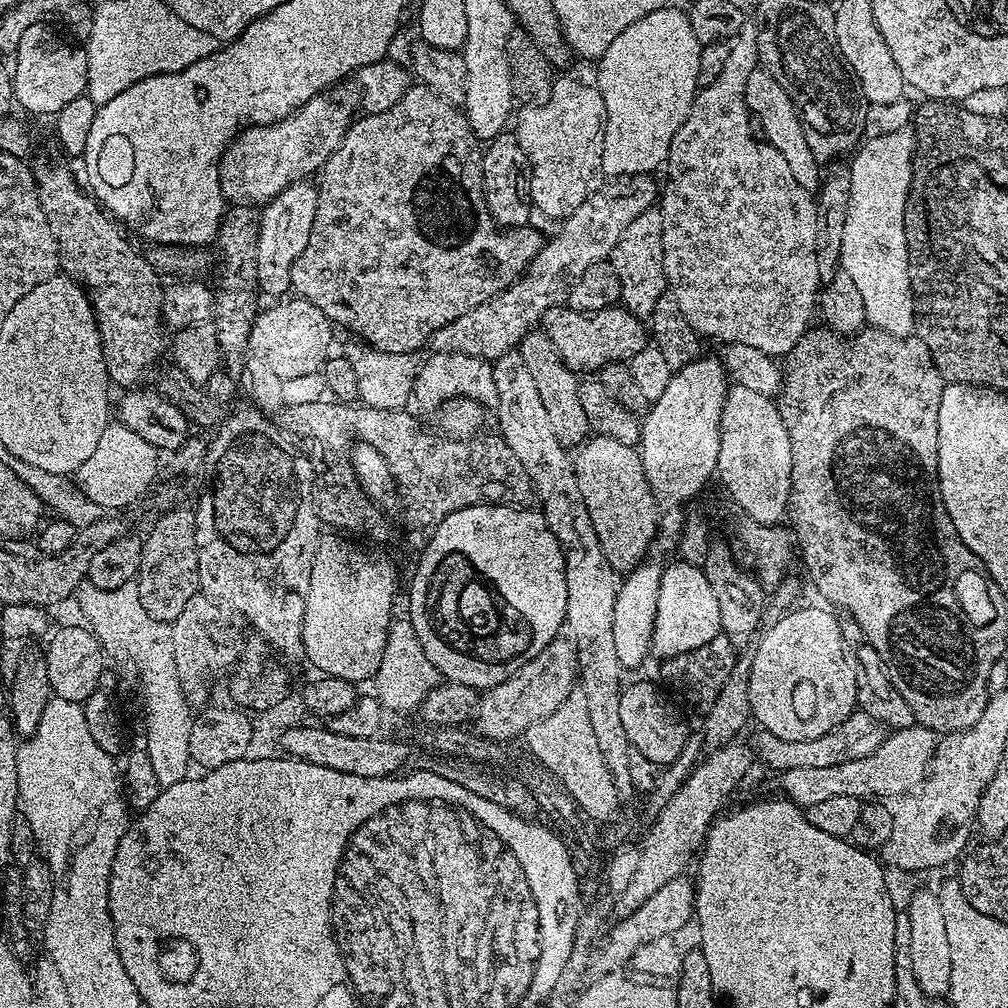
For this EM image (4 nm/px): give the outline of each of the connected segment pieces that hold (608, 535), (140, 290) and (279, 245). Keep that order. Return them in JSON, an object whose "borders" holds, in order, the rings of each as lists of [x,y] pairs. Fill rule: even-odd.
{"borders":[[[[596,434],[591,438],[593,440],[585,439],[585,444],[574,452],[578,484],[584,484],[584,472],[604,472],[604,476],[600,476],[596,484],[588,484],[579,498],[588,508],[609,568],[613,573],[627,574],[647,557],[652,541],[658,535],[656,500],[636,448],[609,436]],[[608,500],[612,500],[612,504],[608,504]]],[[[44,164],[40,169],[38,167],[35,169],[34,175],[42,214],[46,214],[50,234],[54,234],[56,239],[59,267],[63,275],[69,280],[76,281],[79,287],[87,291],[88,300],[96,315],[96,325],[100,331],[108,379],[115,387],[117,384],[118,387],[124,388],[123,390],[139,389],[140,383],[151,374],[153,364],[158,363],[160,355],[163,352],[165,355],[166,352],[166,336],[164,340],[166,329],[164,321],[160,318],[162,294],[165,290],[162,277],[160,273],[152,269],[146,258],[136,254],[127,240],[129,237],[109,219],[105,209],[85,191],[82,184],[82,189],[80,189],[80,184],[72,177],[70,169],[63,168],[60,164]]],[[[309,181],[292,183],[261,209],[257,280],[262,292],[282,296],[291,289],[290,272],[293,264],[310,242],[314,216],[317,213],[317,194],[317,187]]]]}

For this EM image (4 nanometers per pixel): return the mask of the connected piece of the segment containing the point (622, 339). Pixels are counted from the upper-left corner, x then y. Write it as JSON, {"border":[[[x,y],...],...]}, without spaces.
{"border":[[[559,306],[550,308],[544,313],[542,327],[548,335],[548,340],[553,344],[555,355],[563,367],[577,374],[592,374],[595,368],[608,364],[628,353],[631,347],[641,347],[642,340],[636,337],[634,329],[628,325],[629,317],[623,311],[604,310],[601,316],[579,312],[575,306]]]}

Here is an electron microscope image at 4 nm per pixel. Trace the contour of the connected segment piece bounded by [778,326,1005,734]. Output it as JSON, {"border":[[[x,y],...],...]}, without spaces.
{"border":[[[827,326],[809,327],[803,337],[786,355],[786,359],[782,364],[783,371],[783,385],[778,392],[778,407],[782,421],[788,428],[788,437],[793,442],[800,442],[800,440],[812,440],[812,481],[804,486],[800,482],[795,483],[792,488],[792,493],[789,496],[790,510],[792,515],[791,527],[794,529],[795,539],[798,541],[798,552],[804,555],[804,564],[809,568],[808,576],[812,579],[812,584],[816,588],[820,588],[820,592],[824,596],[832,596],[832,600],[836,604],[841,604],[842,607],[848,608],[847,615],[856,620],[858,626],[861,628],[861,634],[866,644],[872,647],[877,654],[877,657],[885,665],[889,678],[892,680],[894,687],[897,688],[898,693],[902,694],[902,698],[909,703],[909,709],[912,711],[915,723],[917,725],[924,725],[927,728],[932,728],[937,734],[945,734],[951,732],[960,732],[966,726],[973,726],[979,722],[980,711],[986,703],[986,697],[989,695],[988,679],[990,678],[990,670],[994,666],[994,662],[1001,659],[1004,653],[1004,640],[1000,637],[1000,624],[996,621],[996,604],[992,601],[993,589],[990,587],[990,581],[983,571],[978,567],[978,561],[975,554],[969,550],[962,542],[962,538],[958,534],[958,530],[954,530],[954,522],[950,518],[950,514],[946,510],[946,506],[938,502],[938,481],[936,479],[936,467],[938,466],[938,406],[942,398],[942,390],[944,389],[945,381],[940,378],[940,371],[934,366],[930,350],[917,338],[915,335],[910,336],[895,336],[881,328],[874,328],[865,326],[859,332],[851,334],[841,334],[835,332],[833,328]]]}

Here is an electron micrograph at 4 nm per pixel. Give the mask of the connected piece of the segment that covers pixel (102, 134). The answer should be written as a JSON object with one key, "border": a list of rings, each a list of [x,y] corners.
{"border":[[[212,64],[212,80],[184,68],[181,72],[148,76],[134,82],[122,90],[122,94],[110,98],[96,109],[94,126],[90,126],[82,153],[84,172],[88,175],[87,187],[129,233],[137,232],[142,239],[152,240],[148,242],[153,245],[208,246],[217,239],[226,213],[219,168],[225,149],[240,135],[236,120],[244,120],[244,112],[265,110],[266,101],[252,94],[251,70],[234,72],[234,80],[220,80],[220,64]]]}

